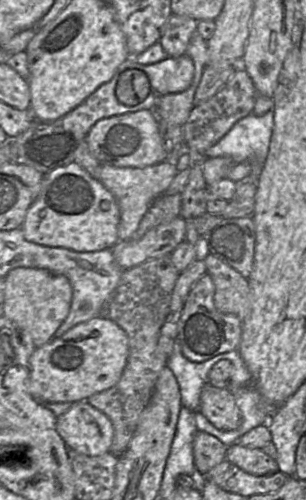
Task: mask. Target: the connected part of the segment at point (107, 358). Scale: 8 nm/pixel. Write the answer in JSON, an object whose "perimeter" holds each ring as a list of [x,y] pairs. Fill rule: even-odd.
{"perimeter":[[[95,317],[72,327],[60,338],[36,347],[30,357],[29,392],[39,401],[78,403],[106,391],[120,380],[129,355],[129,340],[115,322]]]}

